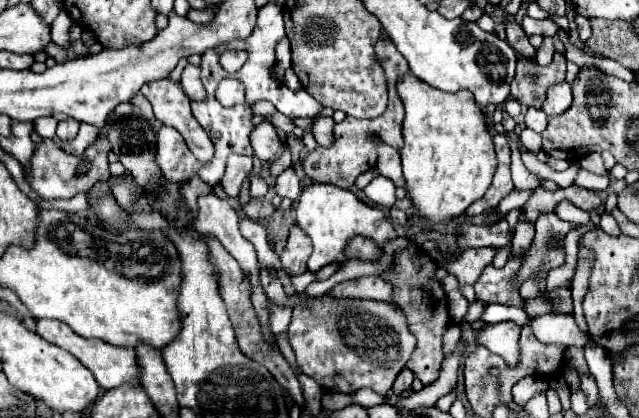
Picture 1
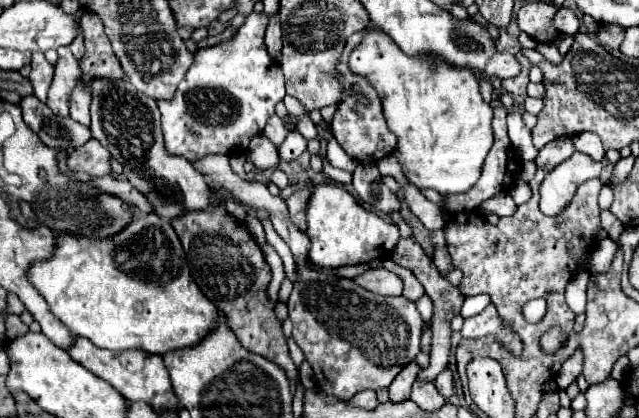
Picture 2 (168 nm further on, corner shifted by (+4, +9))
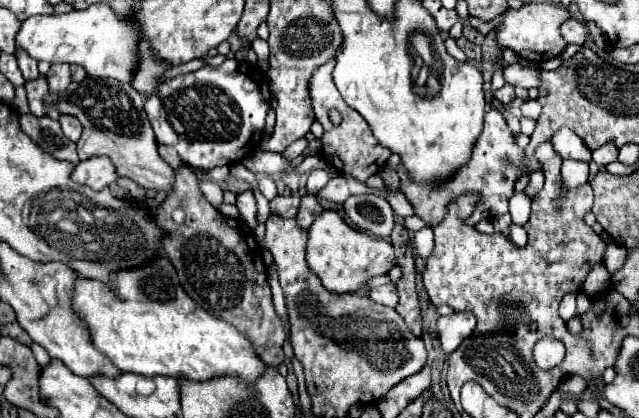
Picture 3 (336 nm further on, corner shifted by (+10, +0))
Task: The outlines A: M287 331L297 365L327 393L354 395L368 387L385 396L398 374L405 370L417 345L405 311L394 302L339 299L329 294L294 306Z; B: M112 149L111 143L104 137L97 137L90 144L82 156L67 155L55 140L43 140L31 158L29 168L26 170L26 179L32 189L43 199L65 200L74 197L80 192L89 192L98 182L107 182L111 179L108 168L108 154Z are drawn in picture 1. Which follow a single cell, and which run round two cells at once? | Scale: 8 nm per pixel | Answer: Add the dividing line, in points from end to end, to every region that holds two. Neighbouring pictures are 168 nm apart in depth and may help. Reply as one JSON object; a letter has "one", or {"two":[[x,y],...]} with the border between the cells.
{"A":"one","B":"one"}

